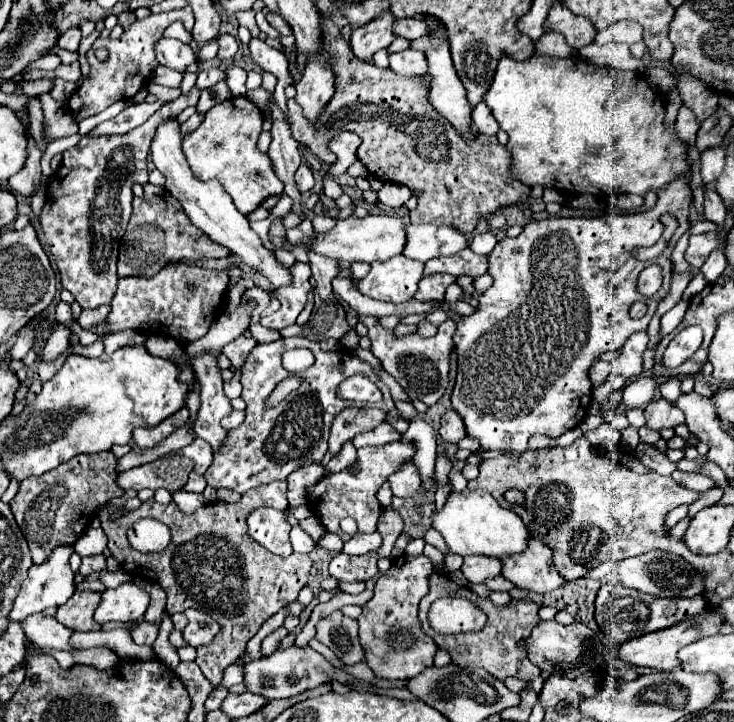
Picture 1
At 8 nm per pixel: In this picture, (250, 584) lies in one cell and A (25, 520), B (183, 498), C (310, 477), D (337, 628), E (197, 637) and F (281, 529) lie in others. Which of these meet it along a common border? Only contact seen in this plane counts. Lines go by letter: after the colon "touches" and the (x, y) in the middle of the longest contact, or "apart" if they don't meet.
A: touches (98, 509)
B: touches (189, 513)
C: touches (286, 492)
D: apart
E: touches (212, 618)
F: touches (260, 543)

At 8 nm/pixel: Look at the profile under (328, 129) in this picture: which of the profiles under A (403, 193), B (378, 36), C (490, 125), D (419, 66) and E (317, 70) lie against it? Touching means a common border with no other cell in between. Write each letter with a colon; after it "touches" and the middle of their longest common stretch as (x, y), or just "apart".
A: touches (402, 184)
B: touches (357, 58)
C: touches (487, 134)
D: touches (404, 75)
E: touches (325, 106)

